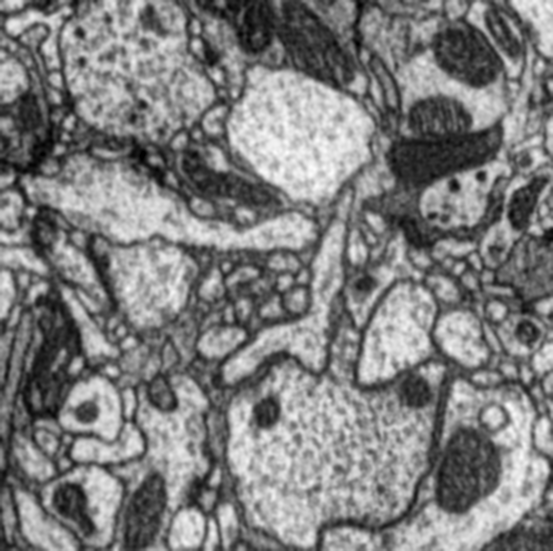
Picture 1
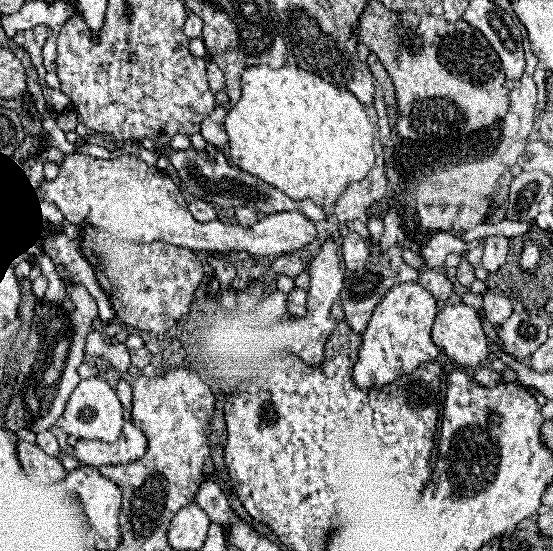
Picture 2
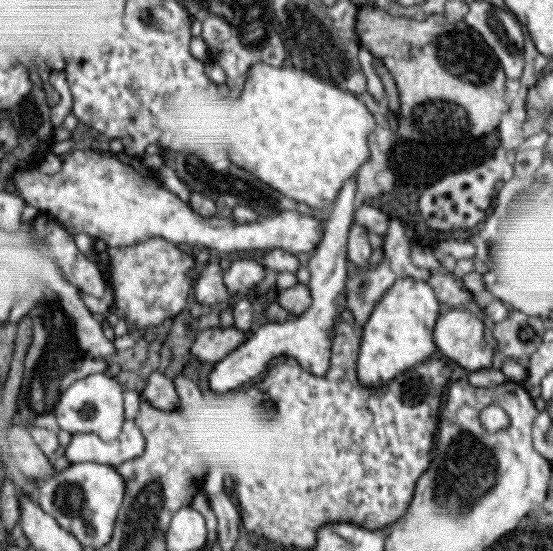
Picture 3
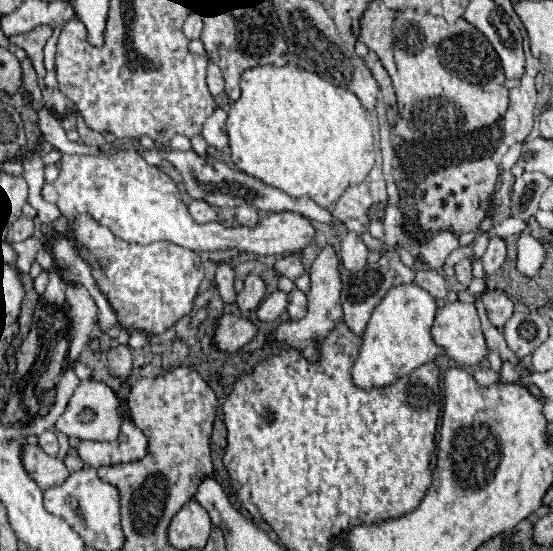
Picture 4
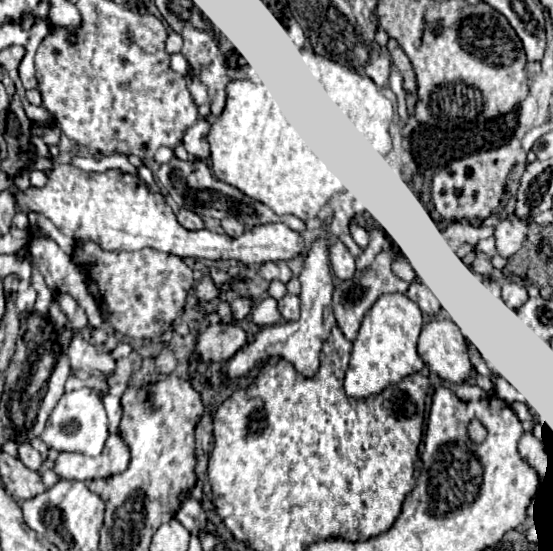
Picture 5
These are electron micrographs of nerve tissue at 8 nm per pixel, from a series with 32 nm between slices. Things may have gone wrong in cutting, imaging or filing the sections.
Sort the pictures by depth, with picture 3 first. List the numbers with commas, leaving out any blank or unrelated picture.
3, 1, 5, 2, 4

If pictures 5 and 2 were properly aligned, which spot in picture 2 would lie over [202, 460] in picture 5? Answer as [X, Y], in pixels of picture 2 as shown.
[217, 447]

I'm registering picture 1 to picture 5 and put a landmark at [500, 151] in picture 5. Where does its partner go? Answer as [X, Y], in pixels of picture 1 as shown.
[485, 164]

